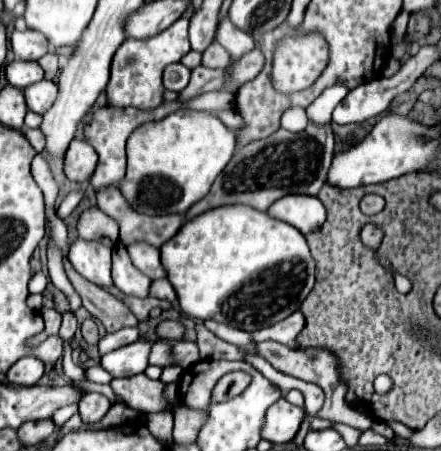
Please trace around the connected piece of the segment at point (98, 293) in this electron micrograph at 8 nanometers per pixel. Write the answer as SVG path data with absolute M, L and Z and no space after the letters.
M65 262L65 272L77 290L77 294L83 300L83 306L89 310L93 318L97 318L107 332L117 332L125 326L137 326L135 314L127 308L127 304L121 298L111 296L103 288L97 288L89 282L85 282L83 276L79 276L69 262Z

